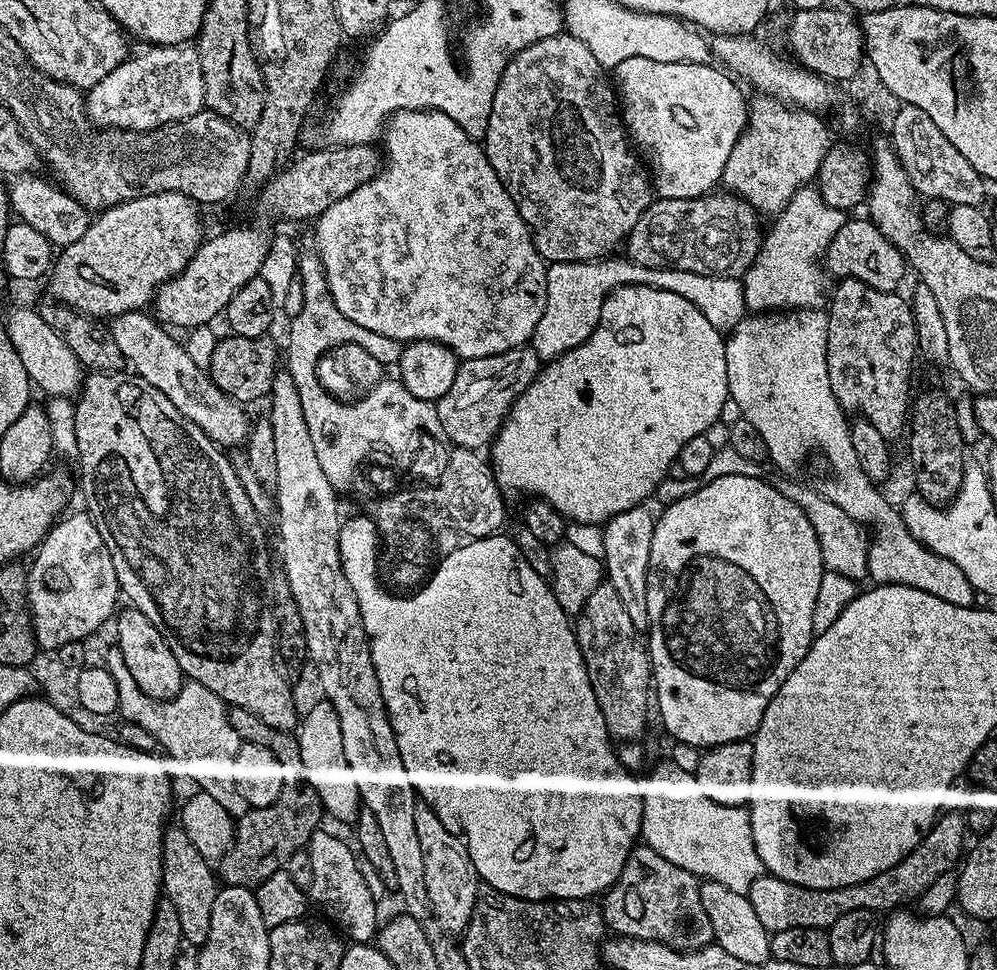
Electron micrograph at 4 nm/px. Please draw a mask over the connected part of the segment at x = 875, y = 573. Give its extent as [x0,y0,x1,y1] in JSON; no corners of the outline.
[820,436,978,607]

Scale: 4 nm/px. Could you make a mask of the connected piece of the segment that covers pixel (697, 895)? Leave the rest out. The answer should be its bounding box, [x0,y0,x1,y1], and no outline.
[603,846,714,948]

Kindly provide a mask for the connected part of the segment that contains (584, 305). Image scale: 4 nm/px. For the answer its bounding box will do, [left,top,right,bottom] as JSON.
[530,256,747,362]

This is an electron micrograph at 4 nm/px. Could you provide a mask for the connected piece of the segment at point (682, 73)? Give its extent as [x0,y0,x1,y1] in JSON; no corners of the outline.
[614,58,749,200]

